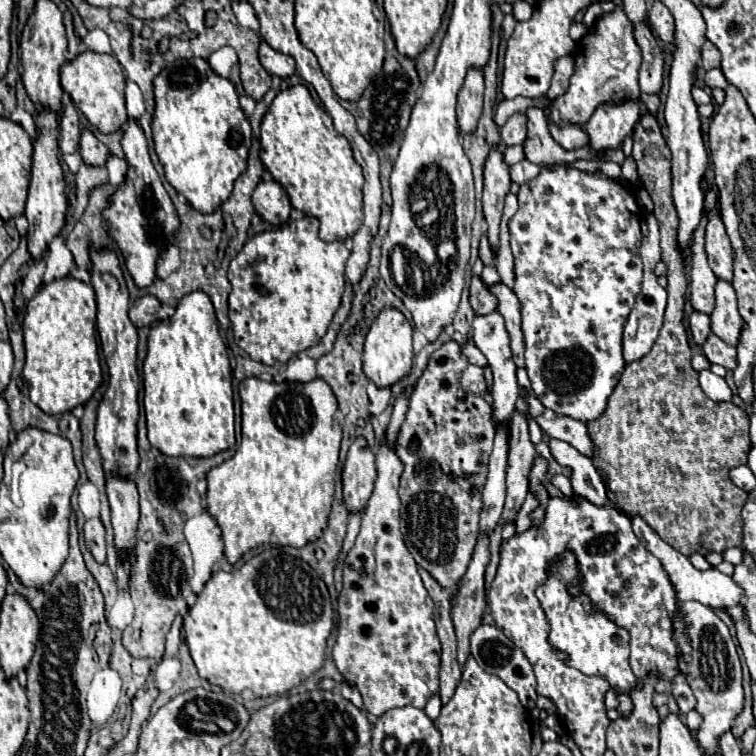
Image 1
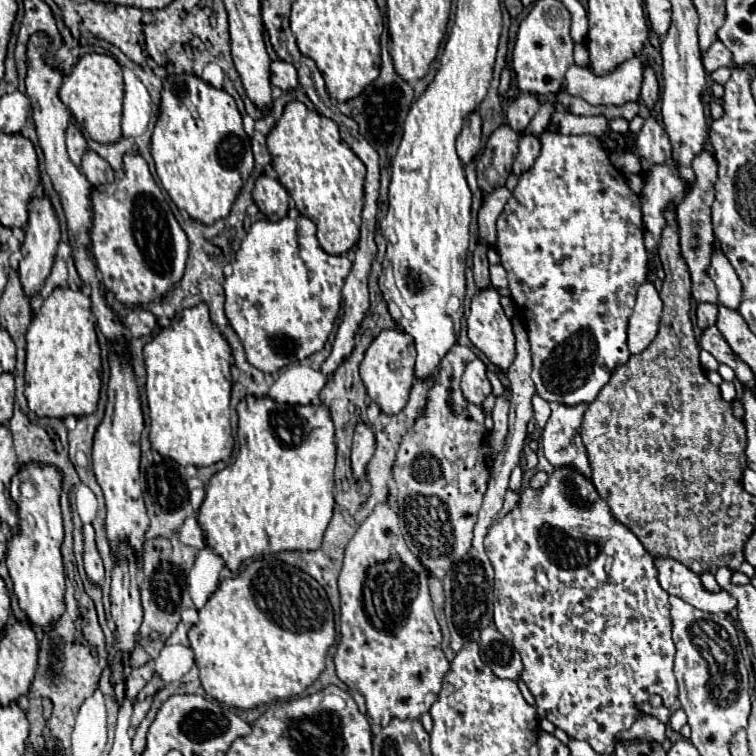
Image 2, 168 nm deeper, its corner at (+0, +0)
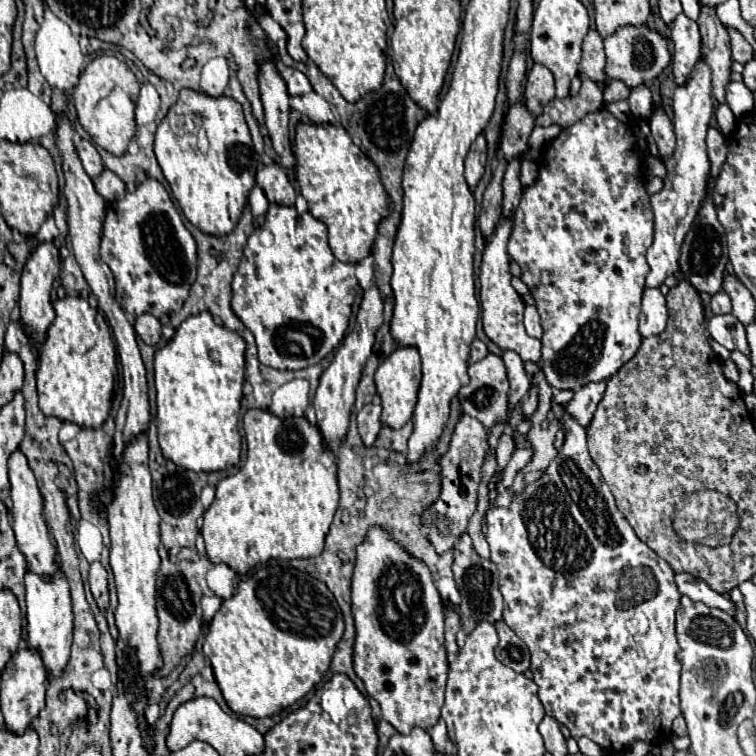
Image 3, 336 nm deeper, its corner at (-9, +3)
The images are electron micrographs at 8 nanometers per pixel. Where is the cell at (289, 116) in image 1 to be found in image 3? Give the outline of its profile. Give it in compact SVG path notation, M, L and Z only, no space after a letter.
M299 122L295 128L293 156L297 160L295 182L307 200L309 212L329 228L333 256L341 262L359 262L373 248L379 220L391 210L377 166L353 144L347 130L335 124Z

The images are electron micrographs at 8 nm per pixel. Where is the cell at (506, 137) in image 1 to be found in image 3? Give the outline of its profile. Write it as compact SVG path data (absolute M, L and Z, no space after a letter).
M535 64L527 76L523 96L525 96L525 106L529 108L529 112L533 112L533 116L539 116L543 112L543 106L555 98L553 74L545 66Z

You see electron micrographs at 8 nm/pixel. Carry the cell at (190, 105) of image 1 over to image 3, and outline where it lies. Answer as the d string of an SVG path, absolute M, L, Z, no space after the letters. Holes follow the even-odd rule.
M191 88L181 90L175 106L169 108L155 134L155 156L187 220L207 234L229 234L255 186L257 154L245 124L243 108L227 96L205 96ZM199 120L207 130L209 150L203 154L197 146Z

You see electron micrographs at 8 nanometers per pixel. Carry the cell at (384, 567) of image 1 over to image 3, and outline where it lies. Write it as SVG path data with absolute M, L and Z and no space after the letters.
M371 526L365 540L357 546L351 606L357 632L353 644L353 670L365 684L367 694L379 702L381 718L387 720L399 734L409 734L413 726L429 730L437 722L443 706L449 662L443 646L443 604L427 564L407 552L383 528Z

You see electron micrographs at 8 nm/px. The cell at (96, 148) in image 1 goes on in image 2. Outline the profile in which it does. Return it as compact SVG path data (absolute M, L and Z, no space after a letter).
M86 151L82 159L82 173L94 187L102 183L112 183L116 179L116 173L112 171L112 167L108 167L108 163L100 159L100 155L96 155L94 151Z

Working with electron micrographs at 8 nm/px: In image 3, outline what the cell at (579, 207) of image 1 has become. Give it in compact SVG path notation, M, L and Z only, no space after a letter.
M599 110L599 112L587 114L583 120L575 122L571 128L561 130L561 134L547 144L547 152L543 154L543 160L539 162L539 176L537 176L535 184L523 188L523 198L513 214L513 232L507 242L509 256L521 266L521 280L527 284L527 288L531 290L531 296L537 302L537 310L539 310L541 326L543 326L541 370L553 388L577 390L589 382L605 382L625 362L629 362L635 356L635 352L641 344L637 320L639 320L639 312L641 312L641 296L645 290L645 276L649 272L645 254L647 254L651 242L653 242L653 212L651 212L651 204L649 204L649 194L645 192L645 186L643 186L641 154L635 150L635 134L633 134L631 124L619 122L607 110Z

